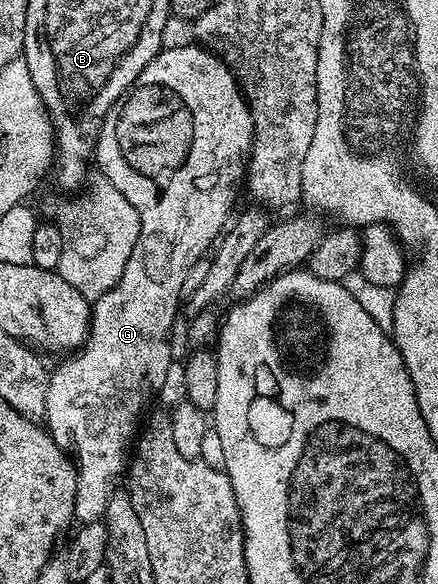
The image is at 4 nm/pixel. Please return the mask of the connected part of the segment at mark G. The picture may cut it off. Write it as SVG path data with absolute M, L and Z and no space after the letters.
M196 43L173 49L161 48L159 55L142 71L140 81L144 83L133 85L110 107L100 128L94 154L102 176L118 187L118 191L130 199L130 207L138 211L138 243L134 243L134 251L130 251L122 279L91 302L92 322L88 328L86 350L92 357L69 356L72 357L69 361L51 370L46 391L43 416L46 428L61 447L71 450L78 466L74 517L80 525L89 525L105 516L107 503L116 489L114 481L119 477L121 480L129 464L134 438L149 408L148 400L157 396L166 369L174 361L168 336L172 333L176 312L179 314L182 309L182 283L190 267L205 260L206 254L225 232L233 216L236 192L245 184L252 152L254 123L248 102L226 62L209 49Z

